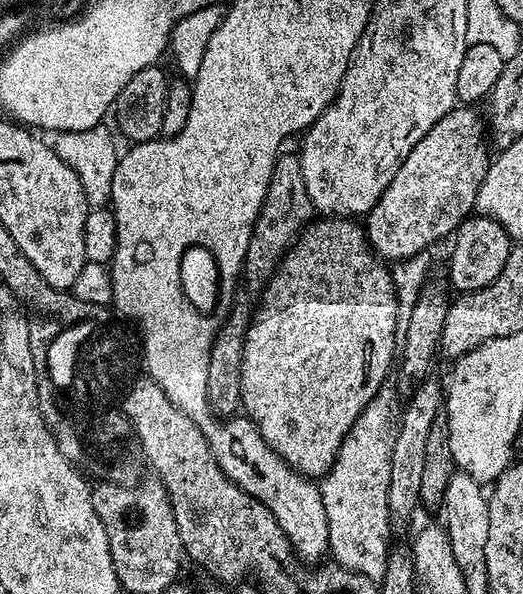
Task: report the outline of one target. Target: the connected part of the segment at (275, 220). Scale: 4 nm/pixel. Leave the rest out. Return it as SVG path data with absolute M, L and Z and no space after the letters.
M279 153L274 159L272 180L268 184L268 192L264 196L258 219L254 221L252 240L248 240L248 252L244 256L240 278L241 281L246 281L247 288L254 292L260 292L266 287L266 281L278 269L282 257L294 245L294 239L302 233L312 218L310 197L308 188L304 188L304 172L300 168L298 154L286 153Z

